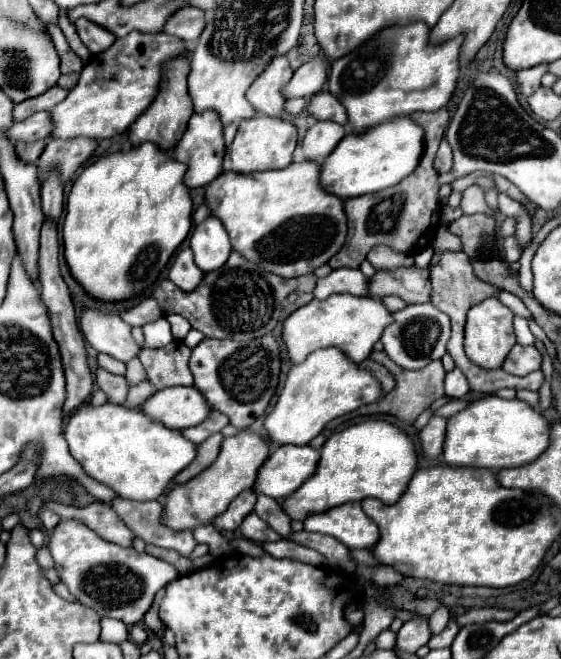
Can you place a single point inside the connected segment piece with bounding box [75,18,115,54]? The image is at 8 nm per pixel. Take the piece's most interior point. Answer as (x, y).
(97, 39)

